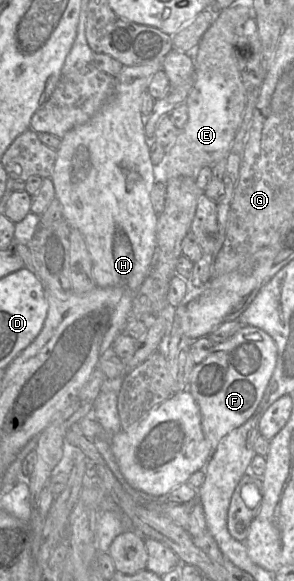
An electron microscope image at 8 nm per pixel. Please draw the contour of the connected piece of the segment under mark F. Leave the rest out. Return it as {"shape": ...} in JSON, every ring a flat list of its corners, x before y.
{"shape":[[243,326,223,343,215,344,214,351,190,374,190,391,201,412,204,436,211,447,211,456,219,442,229,432,243,425,259,406,277,362,277,346,262,329]]}

